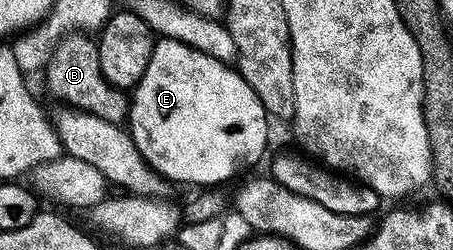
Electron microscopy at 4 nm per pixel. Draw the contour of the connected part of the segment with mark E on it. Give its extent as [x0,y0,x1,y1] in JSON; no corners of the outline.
[129,39,267,187]

